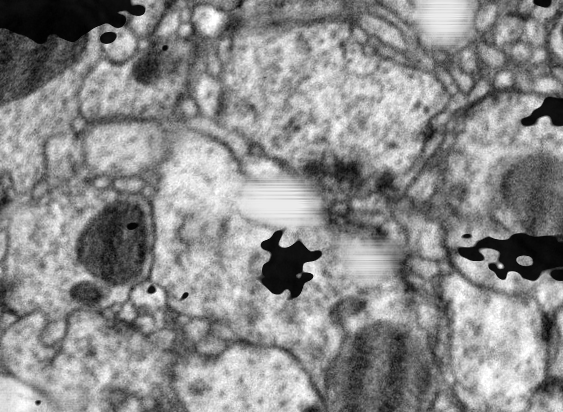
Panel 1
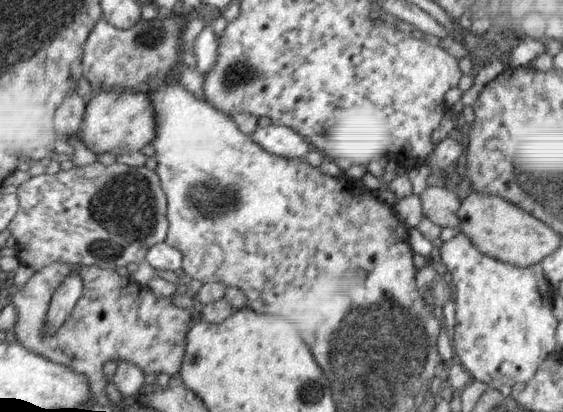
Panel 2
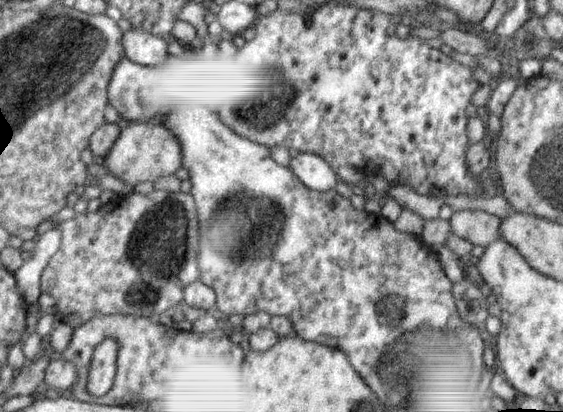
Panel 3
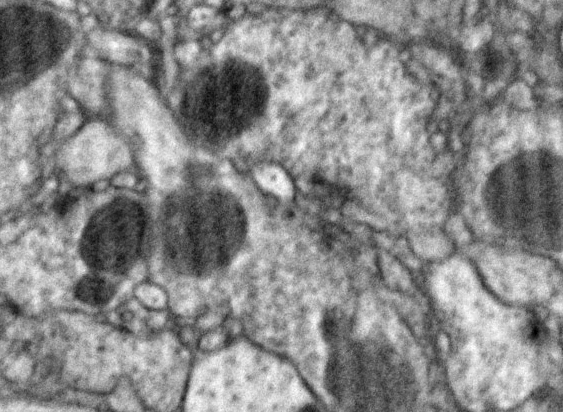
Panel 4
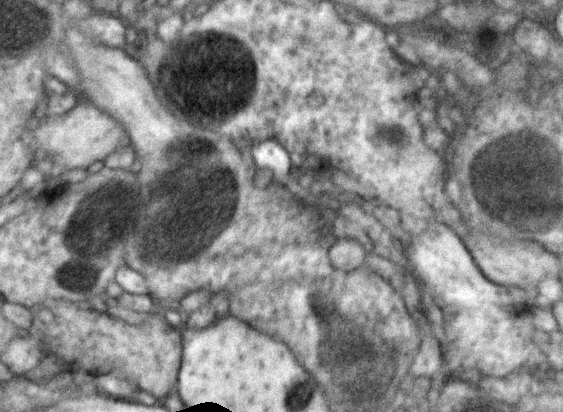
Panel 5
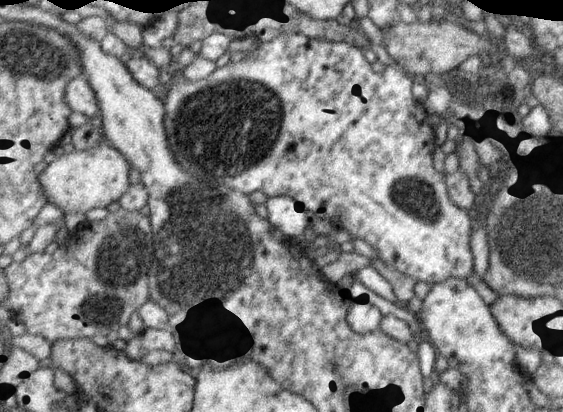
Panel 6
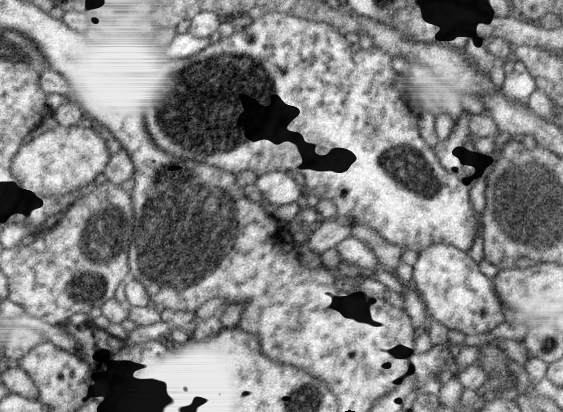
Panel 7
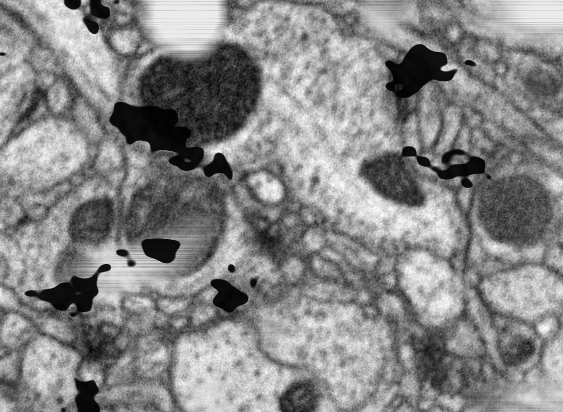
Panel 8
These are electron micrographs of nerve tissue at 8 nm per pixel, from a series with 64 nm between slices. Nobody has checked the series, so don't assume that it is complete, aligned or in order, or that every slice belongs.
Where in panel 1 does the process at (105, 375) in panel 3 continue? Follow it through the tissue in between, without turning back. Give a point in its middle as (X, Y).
(82, 253)

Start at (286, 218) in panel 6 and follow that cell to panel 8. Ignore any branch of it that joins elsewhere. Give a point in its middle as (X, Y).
(270, 190)

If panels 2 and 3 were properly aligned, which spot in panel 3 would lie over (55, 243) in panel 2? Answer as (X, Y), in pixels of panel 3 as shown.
(90, 294)

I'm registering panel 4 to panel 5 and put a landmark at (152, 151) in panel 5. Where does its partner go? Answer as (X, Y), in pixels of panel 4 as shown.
(153, 172)

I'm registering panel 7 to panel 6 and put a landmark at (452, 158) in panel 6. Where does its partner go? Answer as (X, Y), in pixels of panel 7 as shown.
(442, 125)

